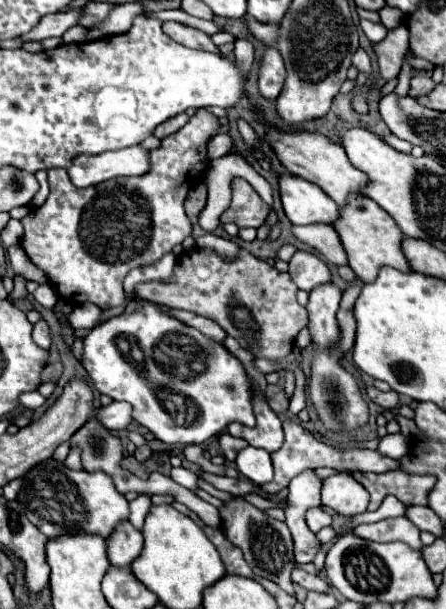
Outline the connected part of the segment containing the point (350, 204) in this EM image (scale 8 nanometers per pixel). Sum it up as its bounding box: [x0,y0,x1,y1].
[333,195,411,283]

